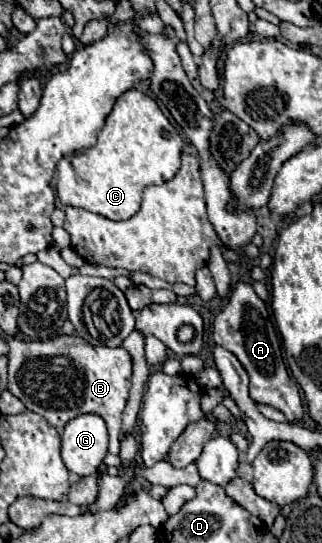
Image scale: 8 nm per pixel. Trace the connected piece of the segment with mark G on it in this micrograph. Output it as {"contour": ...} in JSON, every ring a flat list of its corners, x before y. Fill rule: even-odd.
{"contour":[[81,414,61,434,61,458,69,472,95,474,107,454,107,426,101,416]]}

